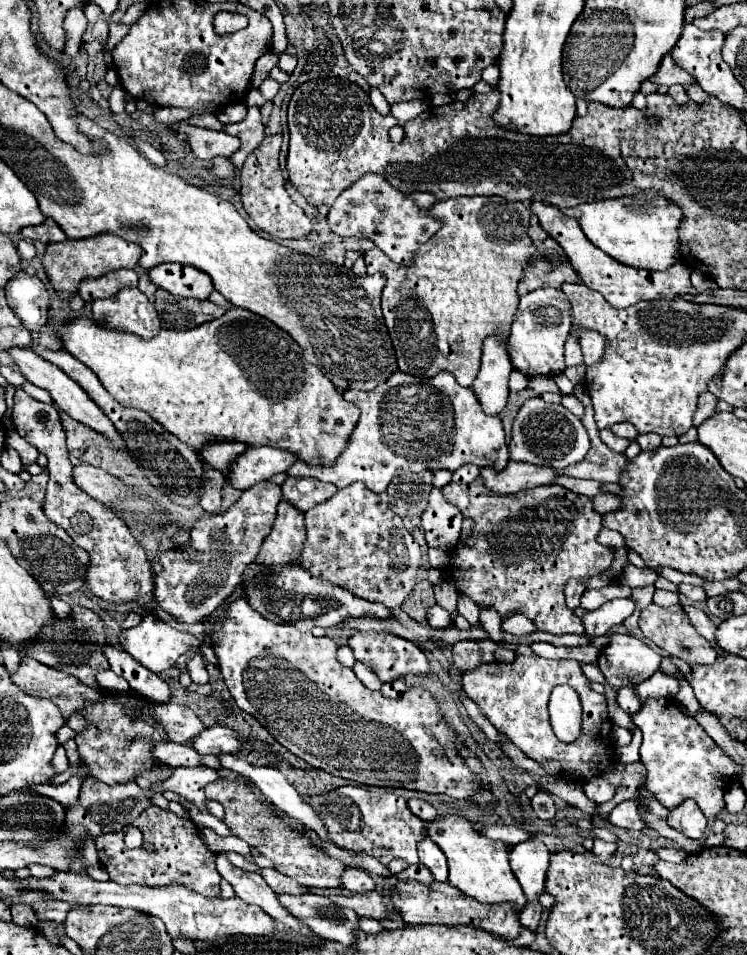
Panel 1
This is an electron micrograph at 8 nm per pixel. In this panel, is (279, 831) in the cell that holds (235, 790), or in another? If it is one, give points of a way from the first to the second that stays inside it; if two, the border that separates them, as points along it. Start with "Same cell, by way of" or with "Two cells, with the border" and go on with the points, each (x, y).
Same cell, by way of (249, 820)

